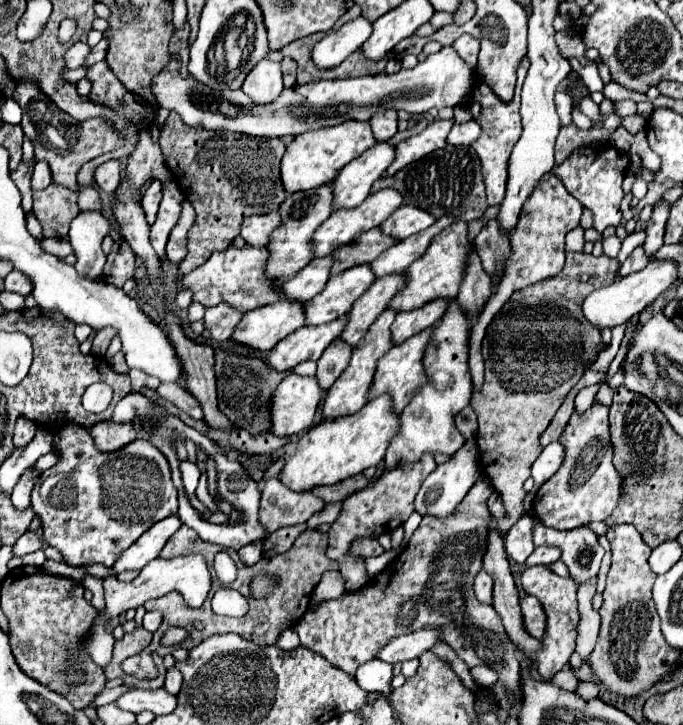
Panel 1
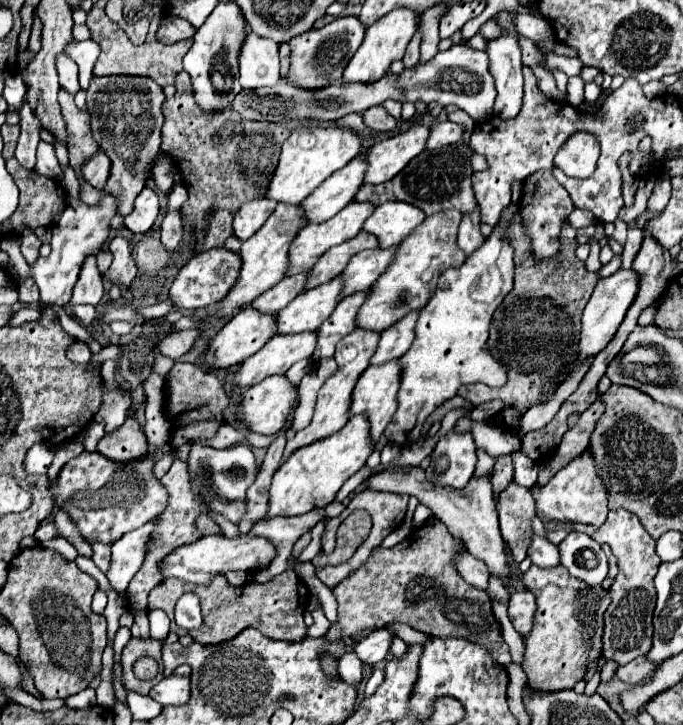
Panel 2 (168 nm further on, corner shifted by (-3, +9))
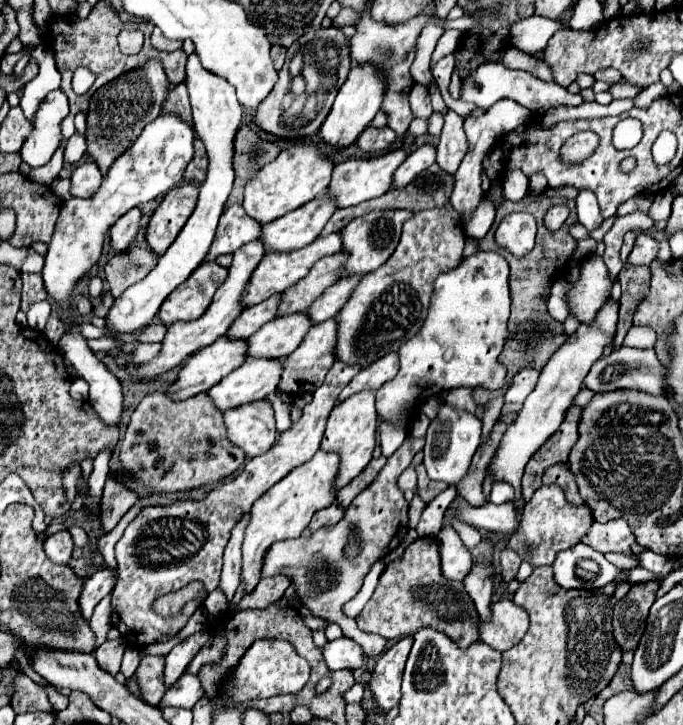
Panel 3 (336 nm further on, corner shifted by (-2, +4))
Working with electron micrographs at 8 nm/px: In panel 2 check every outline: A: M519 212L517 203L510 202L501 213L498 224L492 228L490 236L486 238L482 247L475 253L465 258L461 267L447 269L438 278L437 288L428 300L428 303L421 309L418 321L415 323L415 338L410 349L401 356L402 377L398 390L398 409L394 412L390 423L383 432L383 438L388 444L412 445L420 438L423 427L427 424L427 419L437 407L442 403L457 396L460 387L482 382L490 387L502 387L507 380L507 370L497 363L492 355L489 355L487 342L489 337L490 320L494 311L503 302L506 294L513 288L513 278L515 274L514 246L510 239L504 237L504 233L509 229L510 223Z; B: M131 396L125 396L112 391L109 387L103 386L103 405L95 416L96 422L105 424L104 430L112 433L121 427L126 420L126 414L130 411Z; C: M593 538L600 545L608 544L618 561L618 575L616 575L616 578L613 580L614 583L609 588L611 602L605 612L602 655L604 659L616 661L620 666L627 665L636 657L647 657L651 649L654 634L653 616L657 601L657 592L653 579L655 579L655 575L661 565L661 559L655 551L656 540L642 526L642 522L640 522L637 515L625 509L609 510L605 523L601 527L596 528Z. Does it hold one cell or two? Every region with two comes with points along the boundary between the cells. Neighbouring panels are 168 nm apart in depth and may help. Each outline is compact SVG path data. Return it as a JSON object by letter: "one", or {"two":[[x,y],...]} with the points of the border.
{"A":"one","B":"one","C":"one"}

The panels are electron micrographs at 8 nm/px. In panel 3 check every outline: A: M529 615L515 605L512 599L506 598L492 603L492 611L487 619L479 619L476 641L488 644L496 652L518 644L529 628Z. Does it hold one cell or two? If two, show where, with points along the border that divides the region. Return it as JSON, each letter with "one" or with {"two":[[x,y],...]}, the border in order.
{"A":"one"}

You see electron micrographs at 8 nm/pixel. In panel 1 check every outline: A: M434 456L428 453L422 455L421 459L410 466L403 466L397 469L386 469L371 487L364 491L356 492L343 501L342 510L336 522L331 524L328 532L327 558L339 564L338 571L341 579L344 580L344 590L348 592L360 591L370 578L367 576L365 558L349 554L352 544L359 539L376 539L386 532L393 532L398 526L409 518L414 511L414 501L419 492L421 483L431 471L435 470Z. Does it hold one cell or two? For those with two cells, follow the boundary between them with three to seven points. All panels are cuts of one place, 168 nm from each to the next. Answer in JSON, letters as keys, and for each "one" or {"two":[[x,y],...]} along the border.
{"A":"one"}

